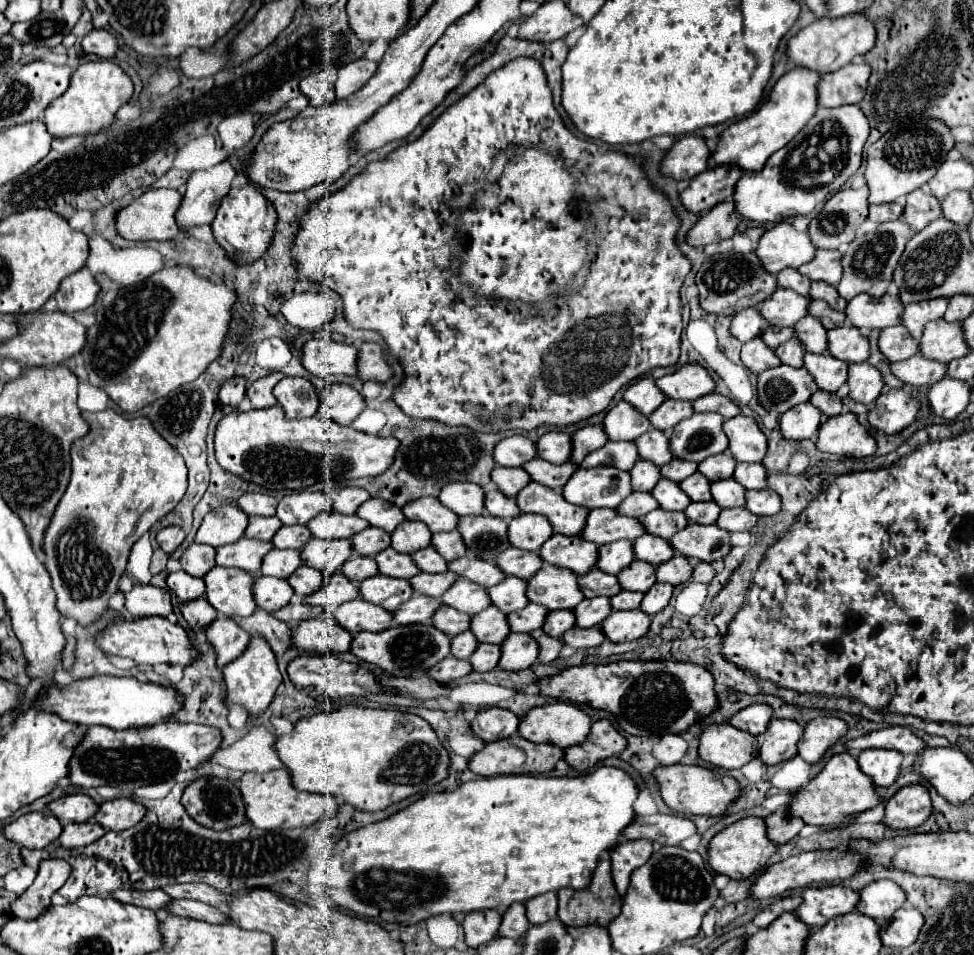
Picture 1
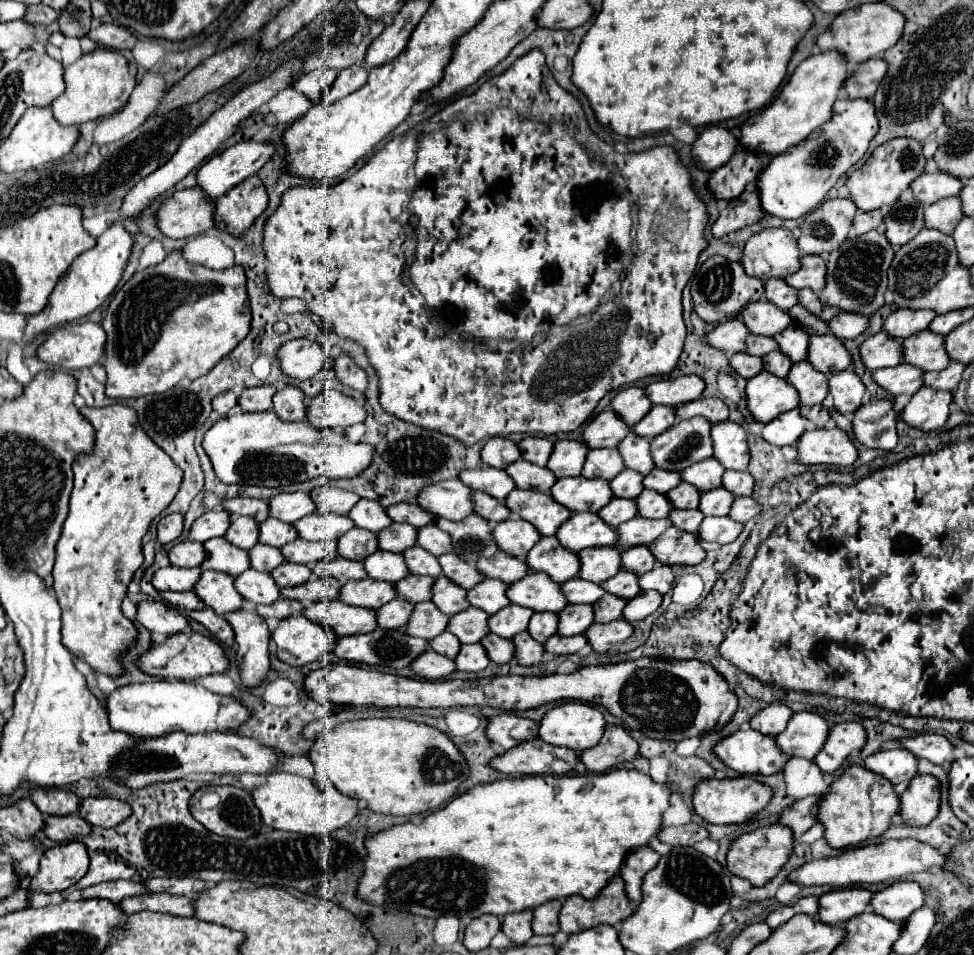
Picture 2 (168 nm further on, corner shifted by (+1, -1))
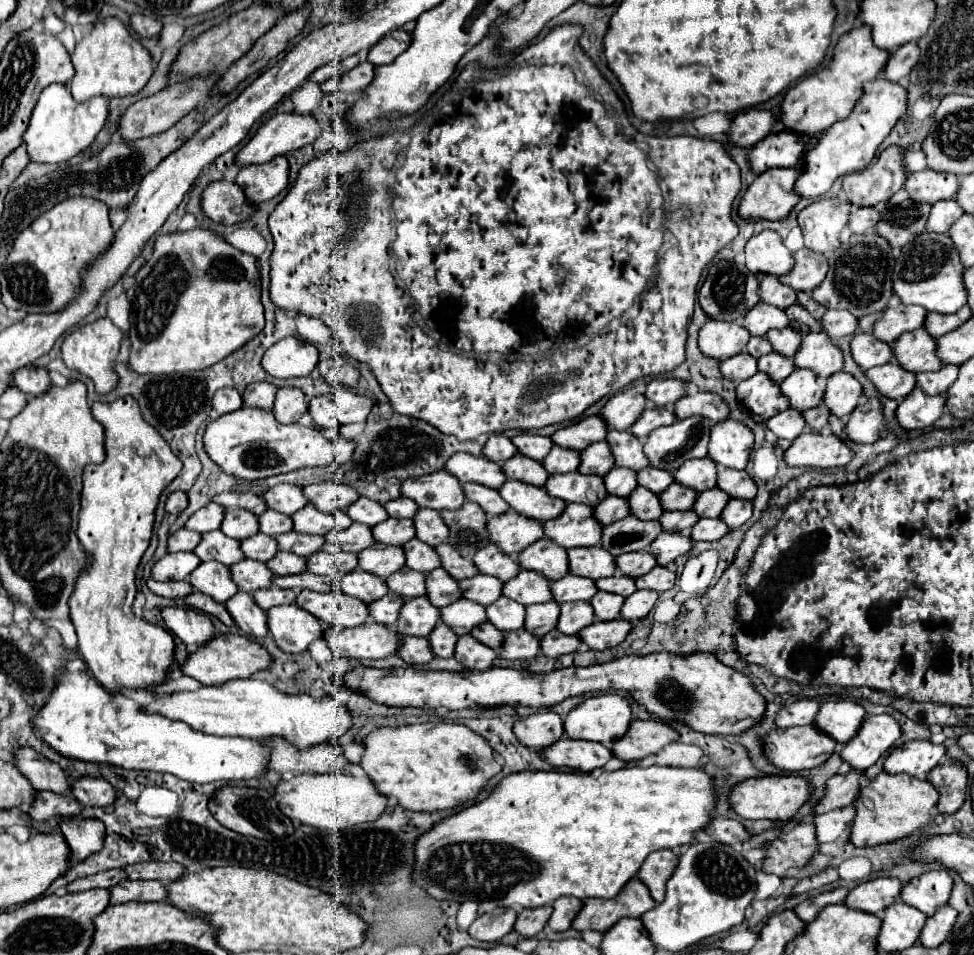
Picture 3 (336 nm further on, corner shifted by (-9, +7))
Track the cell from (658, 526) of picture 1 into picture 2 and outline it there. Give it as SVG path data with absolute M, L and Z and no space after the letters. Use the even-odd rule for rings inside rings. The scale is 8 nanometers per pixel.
M641 516L627 520L617 526L617 542L615 548L619 552L629 550L633 546L649 546L657 536L661 536L669 528L669 520L645 520Z

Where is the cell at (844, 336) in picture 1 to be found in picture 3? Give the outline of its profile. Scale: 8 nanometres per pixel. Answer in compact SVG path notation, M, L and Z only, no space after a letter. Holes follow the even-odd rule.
M809 332L795 354L795 366L809 368L821 378L843 370L843 352L825 332Z

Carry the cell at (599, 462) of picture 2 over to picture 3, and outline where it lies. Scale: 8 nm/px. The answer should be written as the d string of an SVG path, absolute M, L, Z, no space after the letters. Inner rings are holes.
M605 440L591 444L589 448L585 448L581 452L579 472L583 472L583 474L605 476L613 466L615 466L615 462L613 462L613 456L611 456L611 448L607 448Z

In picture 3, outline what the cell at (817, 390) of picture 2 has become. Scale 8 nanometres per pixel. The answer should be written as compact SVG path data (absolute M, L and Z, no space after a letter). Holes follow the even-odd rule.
M795 368L795 372L781 382L781 392L789 398L791 406L801 412L815 408L823 400L823 388L815 372L805 368Z

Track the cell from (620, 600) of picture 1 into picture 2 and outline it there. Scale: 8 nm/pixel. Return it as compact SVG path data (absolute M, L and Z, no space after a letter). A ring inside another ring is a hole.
M605 594L601 600L597 600L593 604L595 622L605 624L605 622L613 622L613 620L621 618L621 612L623 612L625 604L627 604L627 600L621 600L621 598L613 596L613 594Z

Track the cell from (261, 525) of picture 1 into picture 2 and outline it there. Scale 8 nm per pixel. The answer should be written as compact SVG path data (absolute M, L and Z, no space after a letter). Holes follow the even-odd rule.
M249 516L231 518L231 526L229 526L229 530L225 532L223 538L237 548L249 550L249 548L253 548L253 544L257 544L257 538L259 538L257 522L249 520Z

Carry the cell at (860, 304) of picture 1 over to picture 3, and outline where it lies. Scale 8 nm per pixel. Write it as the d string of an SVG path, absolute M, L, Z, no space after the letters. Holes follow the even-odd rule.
M827 310L827 316L821 318L823 330L833 338L839 340L843 336L849 336L857 328L857 318L851 316L847 310Z

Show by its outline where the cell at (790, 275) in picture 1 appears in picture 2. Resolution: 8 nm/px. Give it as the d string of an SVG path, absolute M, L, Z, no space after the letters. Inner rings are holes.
M771 278L765 282L765 298L781 310L789 310L797 304L797 290L789 288L781 278Z

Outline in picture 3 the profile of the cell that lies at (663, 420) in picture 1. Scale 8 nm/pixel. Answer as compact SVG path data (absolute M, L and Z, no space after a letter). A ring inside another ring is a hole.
M647 406L641 414L641 418L631 426L631 434L639 436L639 440L645 440L655 428L661 426L669 426L673 424L677 418L673 416L673 412L669 408L655 408L655 406Z

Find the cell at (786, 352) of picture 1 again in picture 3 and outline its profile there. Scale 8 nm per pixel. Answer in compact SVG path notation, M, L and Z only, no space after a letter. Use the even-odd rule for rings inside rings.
M771 352L759 358L759 370L767 372L775 382L783 382L795 370L795 364L793 358L783 358L779 356L779 352Z

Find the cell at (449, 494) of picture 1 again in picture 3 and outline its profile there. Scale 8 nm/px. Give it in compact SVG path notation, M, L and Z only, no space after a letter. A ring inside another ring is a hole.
M435 472L421 478L409 478L401 486L403 496L415 500L421 508L431 510L455 510L465 502L461 482L449 472Z

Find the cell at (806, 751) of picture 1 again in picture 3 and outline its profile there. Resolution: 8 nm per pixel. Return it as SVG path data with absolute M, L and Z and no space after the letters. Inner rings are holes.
M889 714L867 716L867 724L859 728L859 736L855 736L855 740L849 740L839 752L839 756L853 770L863 772L865 768L873 766L877 758L887 752L899 736L899 724Z

